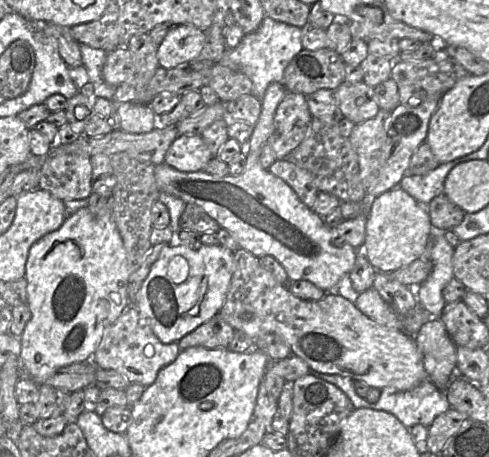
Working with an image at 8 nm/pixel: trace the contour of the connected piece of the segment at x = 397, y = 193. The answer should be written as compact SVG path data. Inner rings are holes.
M400 187L369 201L366 236L361 249L377 271L388 273L403 268L426 254L432 231L427 207Z

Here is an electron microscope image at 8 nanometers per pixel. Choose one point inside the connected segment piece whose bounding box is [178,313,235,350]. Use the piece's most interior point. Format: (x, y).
(215, 333)

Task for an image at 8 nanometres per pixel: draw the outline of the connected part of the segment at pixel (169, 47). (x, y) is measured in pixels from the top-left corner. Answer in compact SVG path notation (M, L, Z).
M176 25L169 29L158 46L159 66L172 69L198 59L206 41L203 31L192 25Z

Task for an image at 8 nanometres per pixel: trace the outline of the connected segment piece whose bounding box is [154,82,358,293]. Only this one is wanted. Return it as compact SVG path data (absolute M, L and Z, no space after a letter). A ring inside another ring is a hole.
M279 82L271 83L266 89L262 99L261 114L254 127L254 132L247 145L242 145L246 147L247 162L240 175L216 176L204 170L183 172L172 168L165 162L155 166L154 175L161 192L177 196L186 204L194 203L201 207L221 228L227 229L232 234L239 248L245 249L257 257L273 256L283 266L291 282L307 280L327 293L344 275L351 272L358 250L349 243L336 246L334 244L334 240L338 238L336 229L328 226L323 217L308 208L285 181L262 168L260 164L261 149L268 144L276 110L287 93L283 83Z

